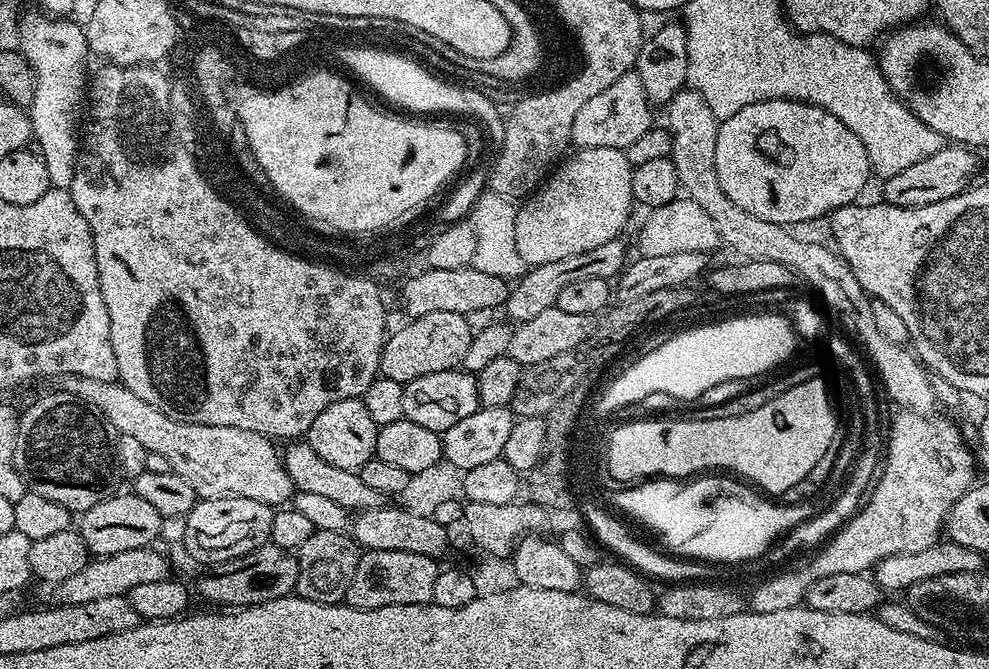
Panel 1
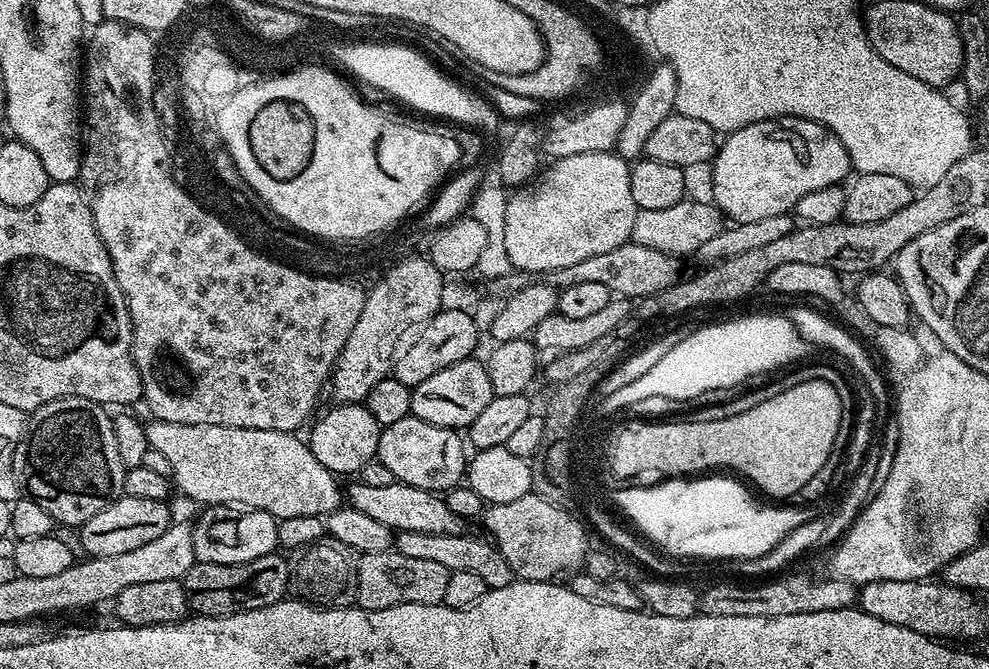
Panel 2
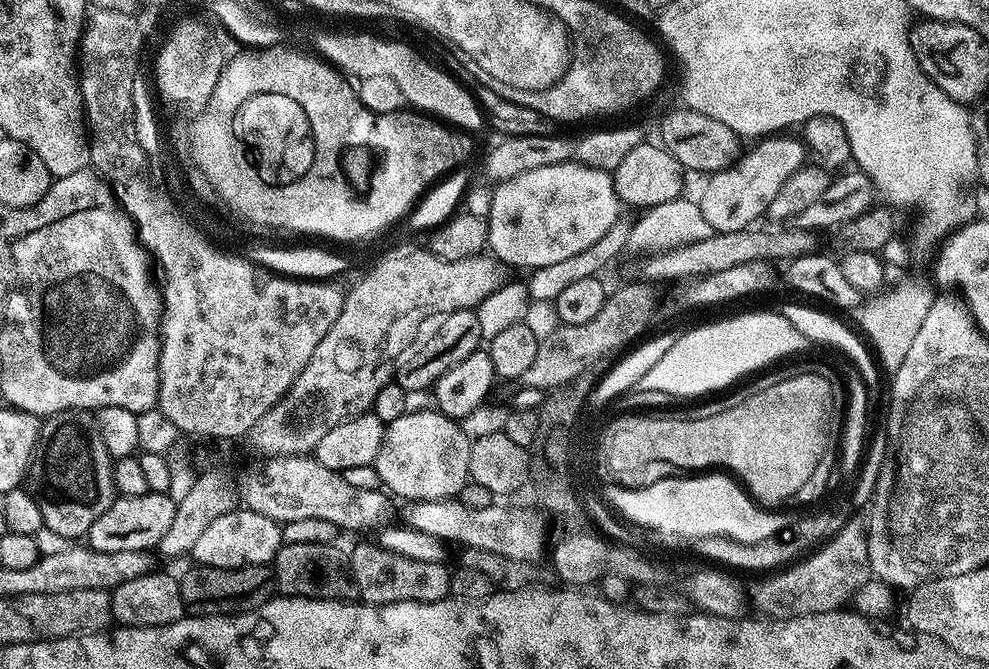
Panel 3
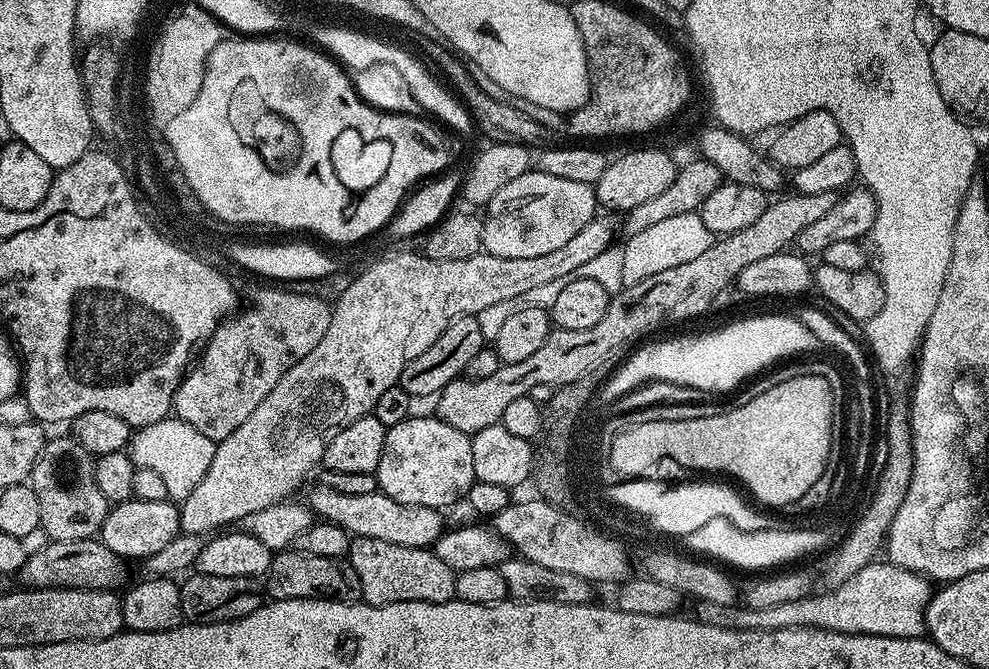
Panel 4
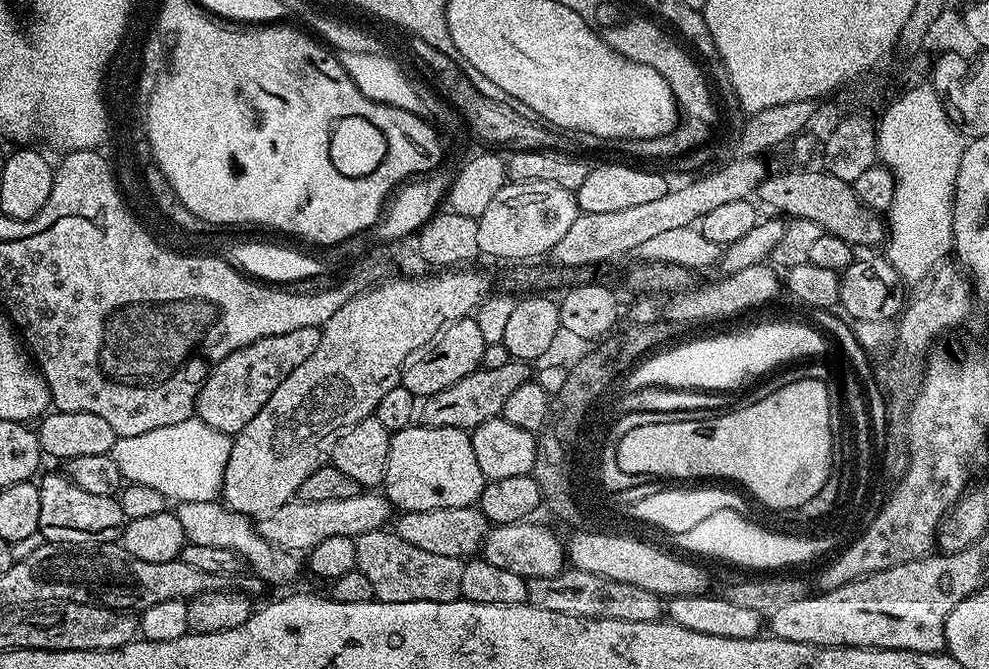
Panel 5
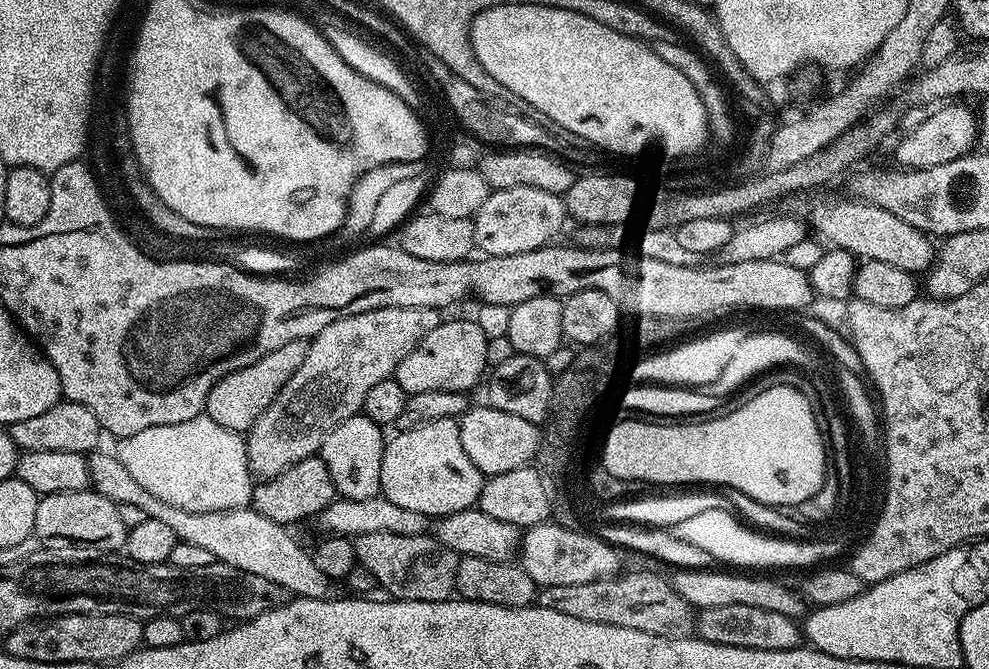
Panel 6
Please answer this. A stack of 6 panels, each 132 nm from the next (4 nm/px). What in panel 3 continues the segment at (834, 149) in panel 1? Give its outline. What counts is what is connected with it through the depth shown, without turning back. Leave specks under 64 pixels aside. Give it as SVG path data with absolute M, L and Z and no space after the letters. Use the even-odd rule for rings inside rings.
M773 134L757 139L752 149L737 156L728 168L711 173L698 195L698 203L706 222L710 222L713 232L733 232L751 228L759 216L767 213L774 194L782 190L786 178L805 167L806 145L803 139L795 140L792 134Z

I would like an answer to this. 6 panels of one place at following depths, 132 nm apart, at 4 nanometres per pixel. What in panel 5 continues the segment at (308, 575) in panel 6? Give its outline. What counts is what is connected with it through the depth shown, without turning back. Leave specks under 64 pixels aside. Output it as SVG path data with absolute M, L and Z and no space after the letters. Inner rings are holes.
M182 500L174 508L178 522L182 522L182 530L187 543L198 546L222 546L224 550L235 552L244 562L251 567L251 573L268 585L288 582L295 578L298 572L298 558L290 551L283 550L266 540L259 533L257 525L249 517L240 512L231 512L228 508L221 506L214 500Z

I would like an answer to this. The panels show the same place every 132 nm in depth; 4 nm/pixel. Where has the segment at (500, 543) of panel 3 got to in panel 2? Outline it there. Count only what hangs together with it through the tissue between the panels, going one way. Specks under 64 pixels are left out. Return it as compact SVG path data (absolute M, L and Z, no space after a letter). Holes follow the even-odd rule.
M353 482L346 488L347 503L354 510L362 510L369 518L382 522L382 526L392 529L393 533L418 530L418 534L458 534L465 535L466 522L446 506L443 495L427 492L418 486L401 484L390 486L366 486Z

